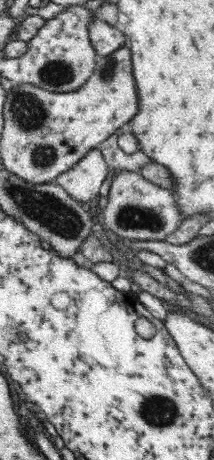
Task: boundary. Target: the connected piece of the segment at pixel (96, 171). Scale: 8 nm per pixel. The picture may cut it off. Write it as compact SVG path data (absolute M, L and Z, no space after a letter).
M100 150L87 152L71 170L60 174L54 181L74 200L88 202L100 195L101 186L109 174L109 168Z

